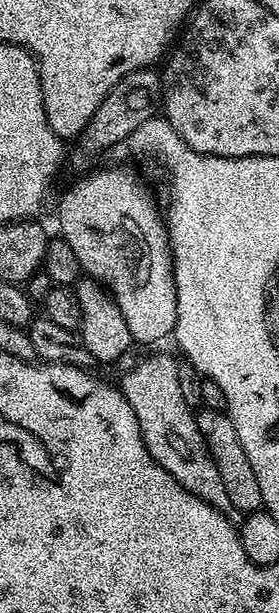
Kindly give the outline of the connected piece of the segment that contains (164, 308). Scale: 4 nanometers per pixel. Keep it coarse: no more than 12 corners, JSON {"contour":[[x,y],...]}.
{"contour":[[129,171],[61,199],[60,238],[134,340],[173,335],[166,220]]}

